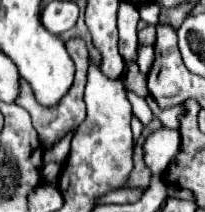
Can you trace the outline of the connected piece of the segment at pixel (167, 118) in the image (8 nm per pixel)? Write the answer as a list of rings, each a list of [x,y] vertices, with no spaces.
[[[147,96],[145,98],[149,108],[153,110],[153,114],[163,122],[163,126],[169,126],[169,128],[177,128],[177,122],[179,122],[179,114],[181,114],[181,106],[173,106],[173,108],[167,108],[167,110],[161,110],[157,104],[155,104],[155,98]]]

